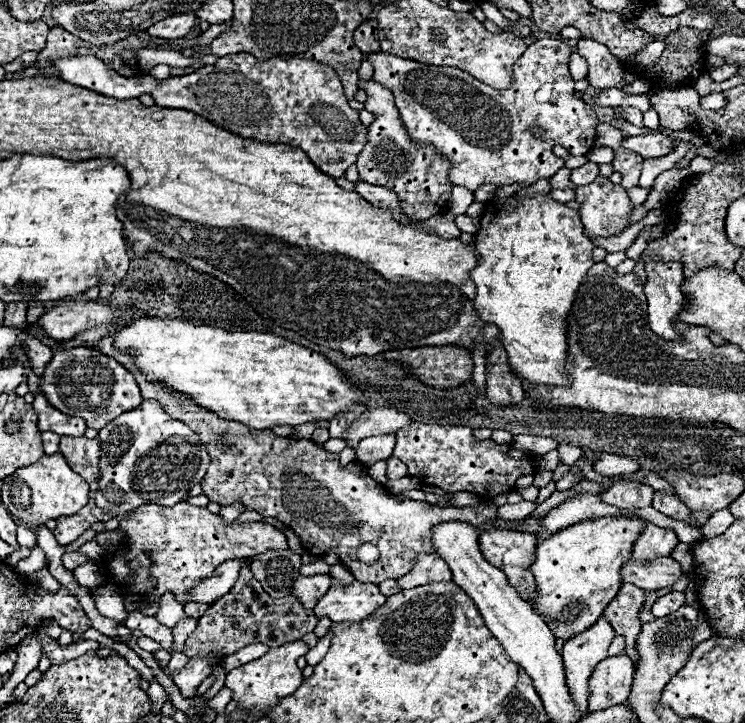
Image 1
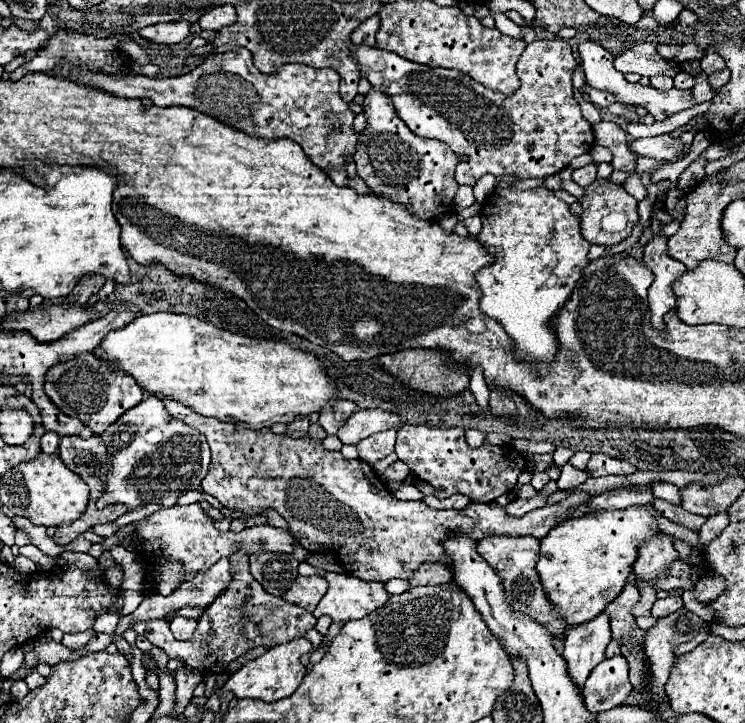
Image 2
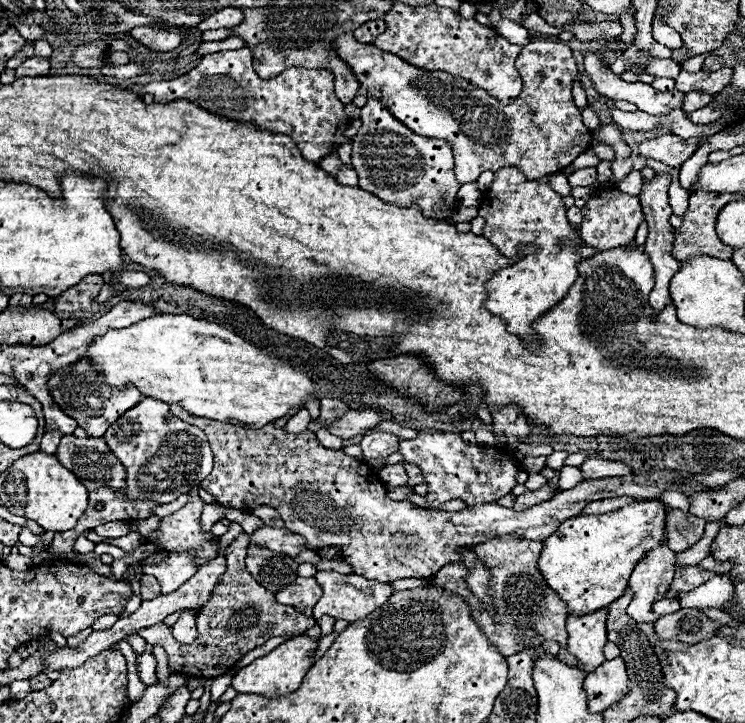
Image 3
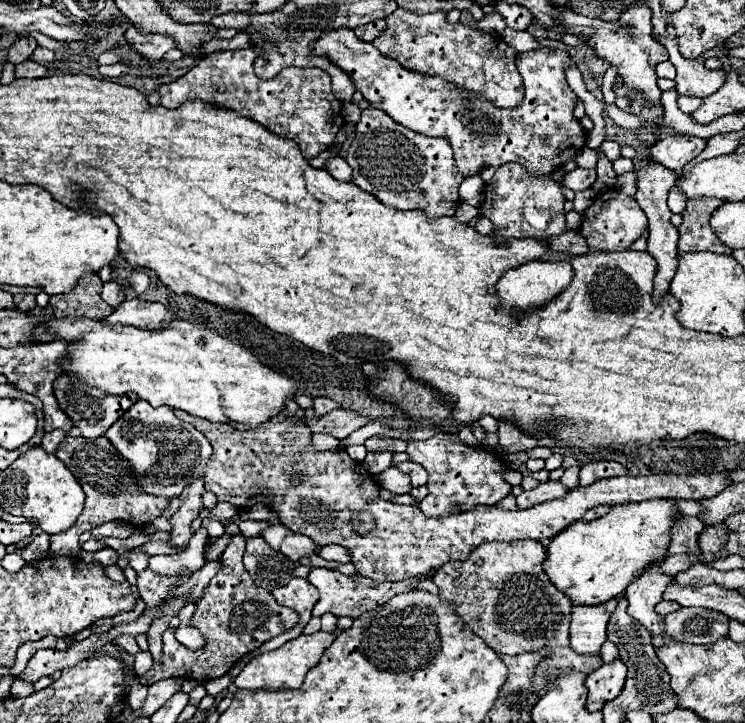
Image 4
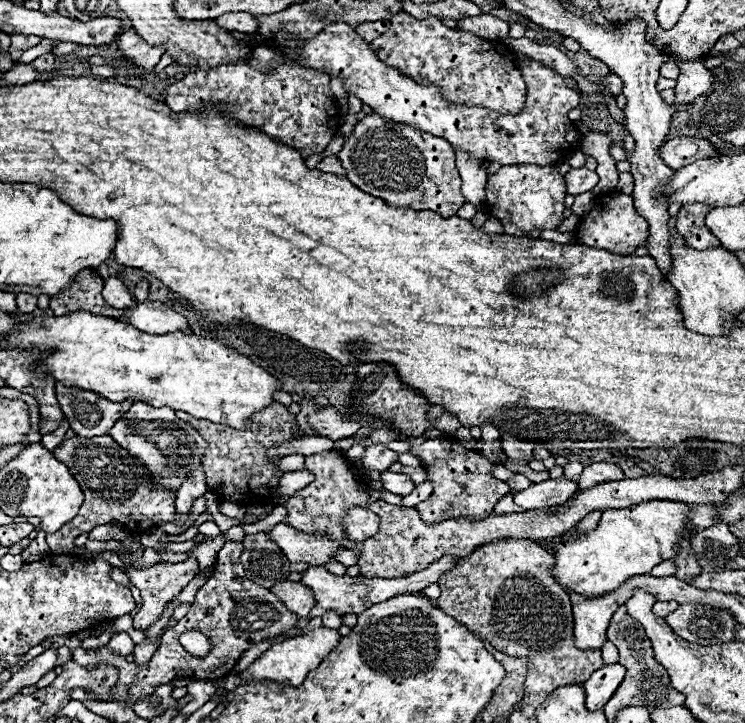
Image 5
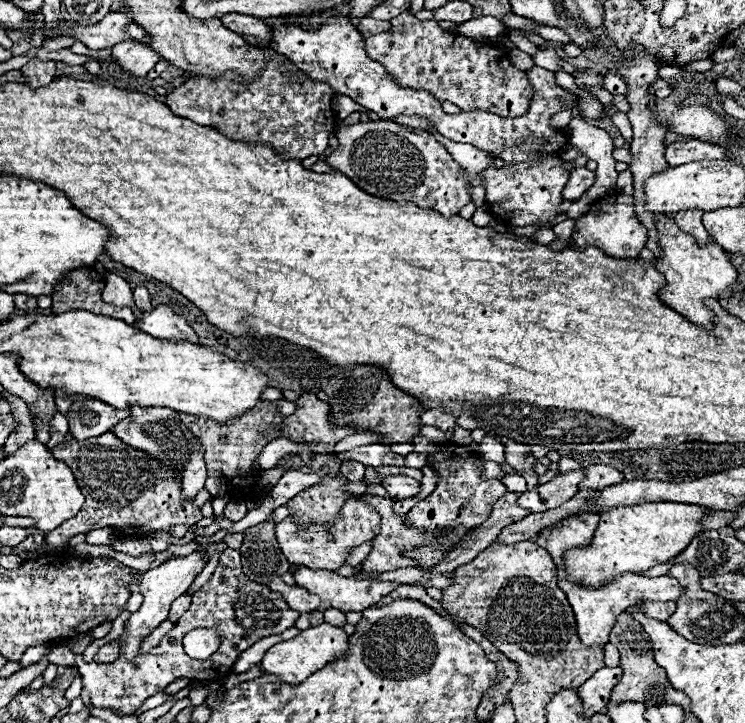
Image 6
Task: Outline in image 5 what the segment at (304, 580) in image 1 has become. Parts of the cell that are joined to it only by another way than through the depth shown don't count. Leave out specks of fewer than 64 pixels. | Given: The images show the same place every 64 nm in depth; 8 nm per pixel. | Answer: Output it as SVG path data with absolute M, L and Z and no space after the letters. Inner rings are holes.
M276 582L276 586L272 586L272 592L288 606L288 610L296 612L298 618L306 618L308 612L316 606L312 590L308 590L300 582Z

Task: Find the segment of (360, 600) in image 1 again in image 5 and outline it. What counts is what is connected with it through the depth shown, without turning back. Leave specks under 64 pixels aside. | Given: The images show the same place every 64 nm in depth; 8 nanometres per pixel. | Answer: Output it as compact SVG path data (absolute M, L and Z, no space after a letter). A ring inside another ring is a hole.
M446 554L444 558L440 558L440 562L432 562L432 566L428 566L426 570L416 572L416 574L412 574L408 578L364 578L364 576L352 578L352 576L334 576L326 568L308 568L308 570L302 572L302 580L300 582L304 586L308 586L314 592L314 596L316 596L316 606L312 608L310 618L322 616L326 610L336 610L338 614L348 614L348 612L360 614L368 606L386 602L388 598L404 594L406 590L424 590L428 584L434 584L442 574L446 574L448 570L452 570L462 560L464 558L460 558L460 556Z

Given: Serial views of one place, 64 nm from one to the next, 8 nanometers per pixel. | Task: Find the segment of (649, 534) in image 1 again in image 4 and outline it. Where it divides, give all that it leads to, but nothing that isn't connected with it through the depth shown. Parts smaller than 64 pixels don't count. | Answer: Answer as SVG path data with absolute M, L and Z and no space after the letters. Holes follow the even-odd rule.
M660 562L650 566L640 576L636 576L634 582L626 588L626 598L630 602L628 614L636 618L640 624L644 624L652 636L664 638L664 618L658 616L652 610L652 606L656 606L656 602L662 600L662 592L666 584L670 584L672 576L660 574L658 568L660 568Z

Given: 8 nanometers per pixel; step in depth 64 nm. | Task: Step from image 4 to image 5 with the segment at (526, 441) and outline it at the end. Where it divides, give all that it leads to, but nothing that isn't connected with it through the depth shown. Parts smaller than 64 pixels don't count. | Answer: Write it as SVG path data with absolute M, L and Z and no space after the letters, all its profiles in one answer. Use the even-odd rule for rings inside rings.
M506 434L506 436L502 436L502 446L510 460L526 460L526 462L534 460L534 456L532 456L532 450L536 446L534 442L520 442L518 438Z

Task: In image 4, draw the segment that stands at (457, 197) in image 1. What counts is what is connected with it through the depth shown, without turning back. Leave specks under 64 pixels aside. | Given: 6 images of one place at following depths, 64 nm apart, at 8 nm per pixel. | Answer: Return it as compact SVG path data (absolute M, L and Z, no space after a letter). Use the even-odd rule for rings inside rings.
M472 174L464 178L464 182L460 184L460 198L470 206L480 206L484 198L484 182L480 174Z

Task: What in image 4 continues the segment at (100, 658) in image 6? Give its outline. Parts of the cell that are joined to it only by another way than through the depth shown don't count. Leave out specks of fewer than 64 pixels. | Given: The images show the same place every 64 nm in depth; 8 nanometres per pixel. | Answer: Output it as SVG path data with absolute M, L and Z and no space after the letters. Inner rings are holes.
M122 634L122 636L114 638L112 644L118 646L122 652L128 652L128 654L136 654L140 650L138 644L136 644L136 640L134 640L134 636L128 636L128 634Z

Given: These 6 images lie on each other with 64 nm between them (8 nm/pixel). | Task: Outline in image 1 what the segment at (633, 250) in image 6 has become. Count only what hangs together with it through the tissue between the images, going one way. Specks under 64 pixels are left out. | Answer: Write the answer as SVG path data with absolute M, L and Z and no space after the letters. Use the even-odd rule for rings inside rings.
M598 176L592 184L576 188L576 202L580 202L580 216L586 236L618 236L628 228L634 210L626 190Z

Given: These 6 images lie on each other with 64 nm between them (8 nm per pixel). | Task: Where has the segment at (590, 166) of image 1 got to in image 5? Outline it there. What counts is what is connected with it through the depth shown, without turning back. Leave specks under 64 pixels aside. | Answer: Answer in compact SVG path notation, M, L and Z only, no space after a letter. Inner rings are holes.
M572 168L566 174L566 194L578 196L592 190L598 184L598 174L588 168Z

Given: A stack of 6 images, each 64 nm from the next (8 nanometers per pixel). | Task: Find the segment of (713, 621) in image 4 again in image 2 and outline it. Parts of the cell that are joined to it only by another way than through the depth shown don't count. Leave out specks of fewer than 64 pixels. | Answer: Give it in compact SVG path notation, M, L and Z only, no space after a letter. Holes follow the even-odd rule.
M680 608L674 614L660 618L656 626L646 632L644 646L646 646L646 654L650 660L650 674L652 674L652 682L648 684L648 690L654 692L656 698L664 694L668 672L672 670L678 658L672 652L672 648L692 640L696 634L704 630L704 624L706 622L698 618L694 612Z

